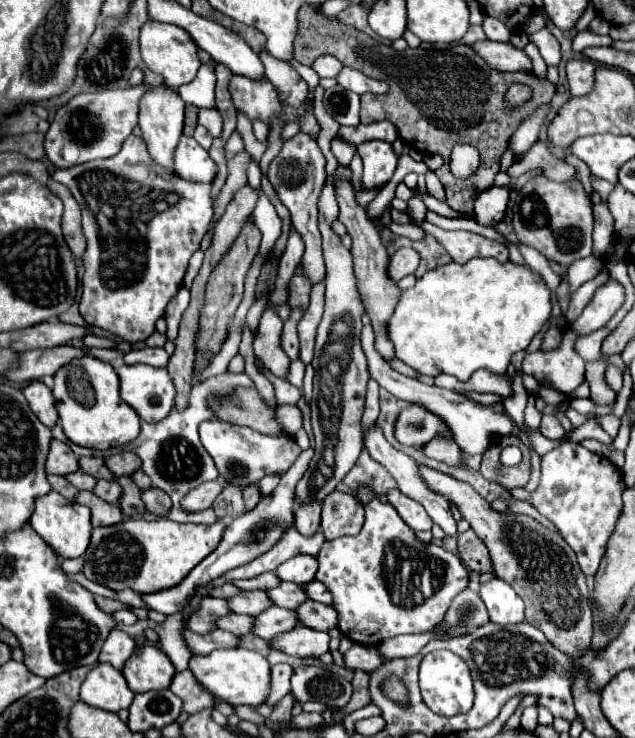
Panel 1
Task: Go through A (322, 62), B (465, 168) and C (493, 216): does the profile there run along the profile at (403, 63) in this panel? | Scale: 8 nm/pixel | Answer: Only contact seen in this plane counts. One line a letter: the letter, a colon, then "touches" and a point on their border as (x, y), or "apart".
A: touches (330, 55)
B: touches (449, 160)
C: touches (478, 194)

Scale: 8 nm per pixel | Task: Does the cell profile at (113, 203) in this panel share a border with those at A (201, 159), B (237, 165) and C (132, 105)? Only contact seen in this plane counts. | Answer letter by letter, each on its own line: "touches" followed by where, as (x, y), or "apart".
A: touches (190, 179)
B: touches (211, 218)
C: touches (81, 163)

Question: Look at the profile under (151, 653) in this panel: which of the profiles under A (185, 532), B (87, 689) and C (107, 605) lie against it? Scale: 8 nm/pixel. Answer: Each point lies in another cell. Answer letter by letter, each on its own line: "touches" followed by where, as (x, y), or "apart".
A: apart
B: touches (127, 683)
C: apart

